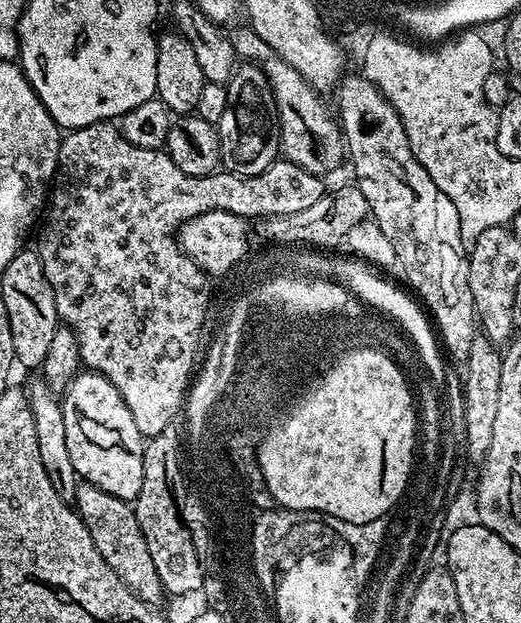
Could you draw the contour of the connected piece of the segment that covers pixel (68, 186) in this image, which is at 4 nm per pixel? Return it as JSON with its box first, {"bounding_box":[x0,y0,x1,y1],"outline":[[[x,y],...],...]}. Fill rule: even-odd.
{"bounding_box":[37,121,325,437],"outline":[[[104,121],[102,123],[94,123],[93,125],[85,125],[84,127],[77,127],[68,130],[66,134],[62,136],[61,142],[59,144],[59,164],[55,166],[55,177],[53,182],[49,187],[49,194],[45,200],[45,210],[41,215],[41,222],[37,227],[37,235],[39,231],[39,244],[37,244],[37,250],[39,256],[41,257],[41,266],[45,268],[45,277],[49,277],[49,285],[53,289],[53,297],[57,301],[57,313],[61,320],[62,326],[73,329],[73,333],[77,337],[77,345],[79,346],[79,352],[81,353],[81,364],[86,370],[96,371],[98,375],[105,376],[106,379],[117,389],[117,393],[121,393],[121,397],[125,401],[125,405],[129,405],[129,413],[133,413],[133,421],[137,425],[137,429],[143,436],[150,437],[152,435],[157,435],[161,433],[161,429],[164,428],[164,424],[168,424],[172,420],[172,416],[175,412],[175,407],[178,407],[179,397],[183,391],[183,385],[186,383],[186,377],[188,371],[191,370],[192,360],[195,360],[195,355],[197,352],[198,343],[202,339],[202,314],[201,314],[201,297],[203,294],[201,290],[203,288],[203,279],[199,275],[198,266],[192,261],[188,255],[184,255],[177,238],[177,232],[180,227],[186,225],[193,217],[197,217],[203,213],[209,213],[210,211],[228,211],[234,215],[241,215],[244,217],[264,217],[269,215],[277,214],[289,214],[289,213],[301,213],[303,209],[309,208],[309,205],[313,205],[321,196],[325,194],[325,187],[323,187],[324,180],[318,175],[309,173],[305,169],[301,169],[295,163],[291,163],[290,160],[284,159],[282,157],[275,160],[274,163],[269,164],[267,168],[261,173],[256,175],[241,175],[238,173],[232,173],[230,175],[226,169],[220,169],[215,172],[214,175],[190,175],[189,173],[181,173],[181,169],[177,169],[177,165],[173,165],[173,161],[167,156],[166,150],[160,149],[154,151],[153,149],[141,149],[141,145],[133,145],[133,141],[127,141],[125,137],[119,132],[118,126],[114,122]]]}

